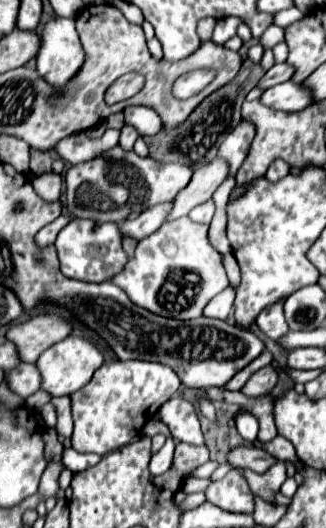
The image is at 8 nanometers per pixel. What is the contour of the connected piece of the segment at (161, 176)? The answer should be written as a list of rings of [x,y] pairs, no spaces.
[[[121,146],[111,148],[111,152],[107,152],[107,156],[99,156],[95,160],[71,166],[65,174],[65,196],[67,196],[67,212],[73,218],[89,218],[95,220],[97,224],[105,224],[105,222],[113,222],[113,224],[121,224],[127,220],[129,214],[139,214],[145,208],[151,208],[155,204],[161,202],[169,202],[175,198],[175,194],[185,188],[191,180],[191,168],[183,166],[183,164],[161,164],[155,162],[149,156],[137,156],[133,150],[123,150]]]

